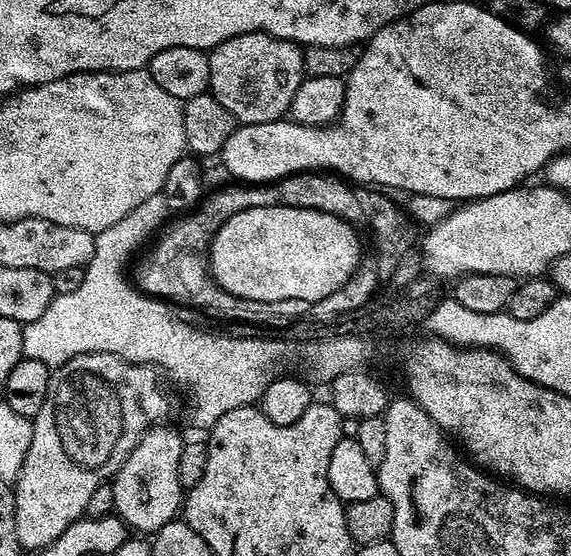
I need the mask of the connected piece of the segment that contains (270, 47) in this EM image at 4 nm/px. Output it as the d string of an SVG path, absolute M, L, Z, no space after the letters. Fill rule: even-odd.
M241 34L235 38L224 40L219 46L209 51L210 55L210 88L228 112L232 112L235 123L264 124L279 121L289 111L292 96L296 96L296 88L300 88L304 77L302 56L304 50L297 42L289 42L283 38L274 38L271 34Z

